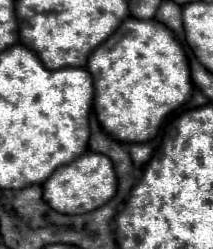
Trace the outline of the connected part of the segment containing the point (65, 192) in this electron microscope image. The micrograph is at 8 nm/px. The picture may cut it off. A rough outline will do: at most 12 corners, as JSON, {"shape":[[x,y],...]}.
{"shape":[[86,152],[44,182],[44,200],[84,214],[114,198],[112,160]]}

